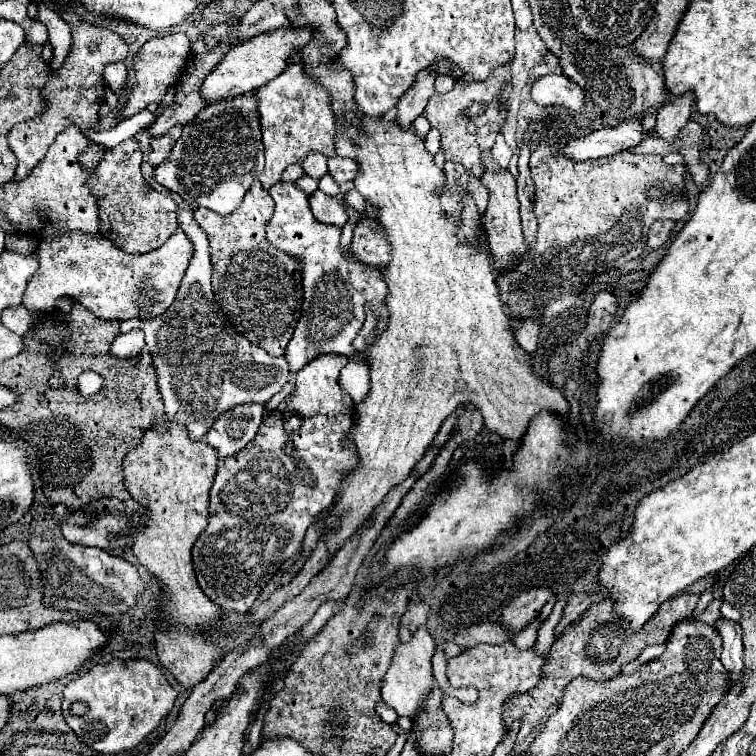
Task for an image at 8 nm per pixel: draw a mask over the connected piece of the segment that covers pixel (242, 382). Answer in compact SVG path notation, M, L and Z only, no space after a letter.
M178 207L178 215L180 229L194 245L194 255L178 289L178 297L160 317L146 321L122 321L120 333L128 333L132 327L140 327L144 331L145 344L158 373L158 387L164 399L166 417L182 421L188 427L190 437L198 441L220 413L248 401L266 403L272 395L284 389L292 373L284 355L272 357L258 345L250 343L228 323L220 307L216 309L216 299L210 287L212 267L208 239L194 221L192 209Z

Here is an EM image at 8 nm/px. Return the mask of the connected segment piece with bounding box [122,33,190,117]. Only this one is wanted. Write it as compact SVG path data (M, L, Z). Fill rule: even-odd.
M184 33L154 37L148 43L144 43L134 57L136 77L134 77L132 91L130 91L130 97L126 101L122 115L132 117L138 111L146 109L150 103L158 103L164 97L164 93L168 91L168 87L172 87L180 79L180 73L188 61L188 55L190 55L190 39Z

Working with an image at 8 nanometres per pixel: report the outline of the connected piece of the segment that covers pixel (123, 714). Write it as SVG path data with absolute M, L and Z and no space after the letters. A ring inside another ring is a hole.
M112 659L106 665L92 665L86 673L80 673L72 679L64 689L62 713L70 729L78 735L78 739L98 753L124 753L134 749L146 735L150 735L166 717L176 701L178 693L168 683L166 675L160 667L156 667L148 659Z

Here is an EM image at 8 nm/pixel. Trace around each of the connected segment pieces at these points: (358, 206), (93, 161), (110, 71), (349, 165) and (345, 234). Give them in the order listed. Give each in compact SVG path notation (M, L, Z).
M352 189L352 191L346 193L346 201L360 213L360 217L364 217L364 205L366 205L366 201L364 201L364 197L356 189Z
M98 145L90 147L86 153L82 153L82 165L86 165L86 167L96 167L98 161L104 157L104 151L106 151L106 147L102 147L102 149L98 149Z
M122 61L120 63L110 63L104 69L104 81L116 93L116 97L120 97L126 91L126 83L128 83L128 69L126 69L126 65Z
M328 157L328 173L340 183L352 181L358 173L358 163L348 157Z
M348 221L346 225L342 228L342 235L340 239L340 247L342 247L342 251L348 255L350 253L350 245L353 237L354 227L356 227L356 223L354 221Z

